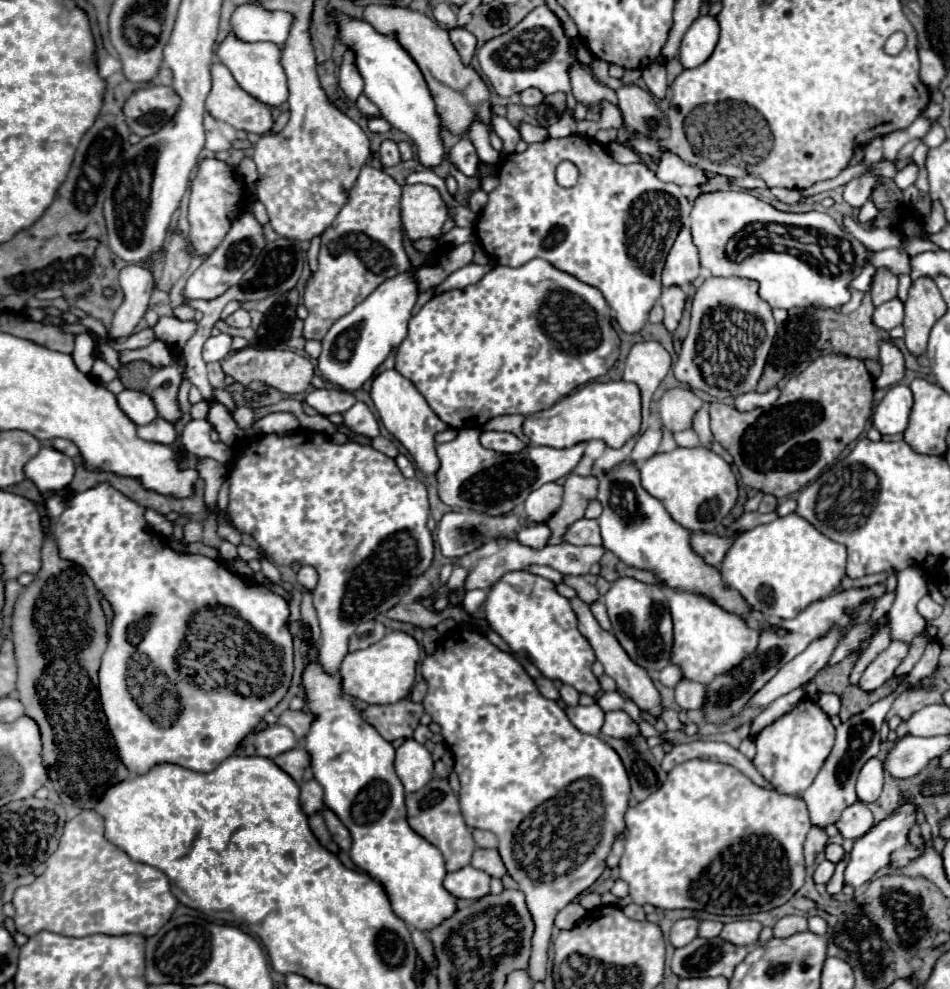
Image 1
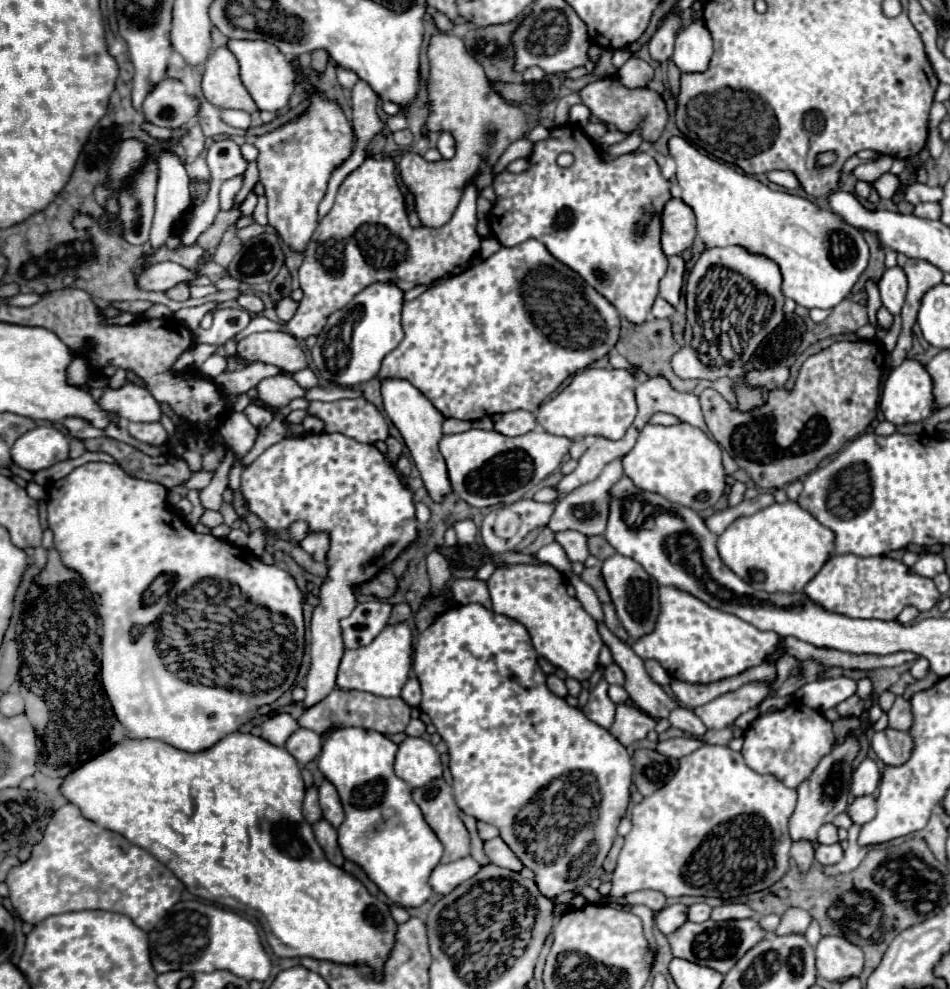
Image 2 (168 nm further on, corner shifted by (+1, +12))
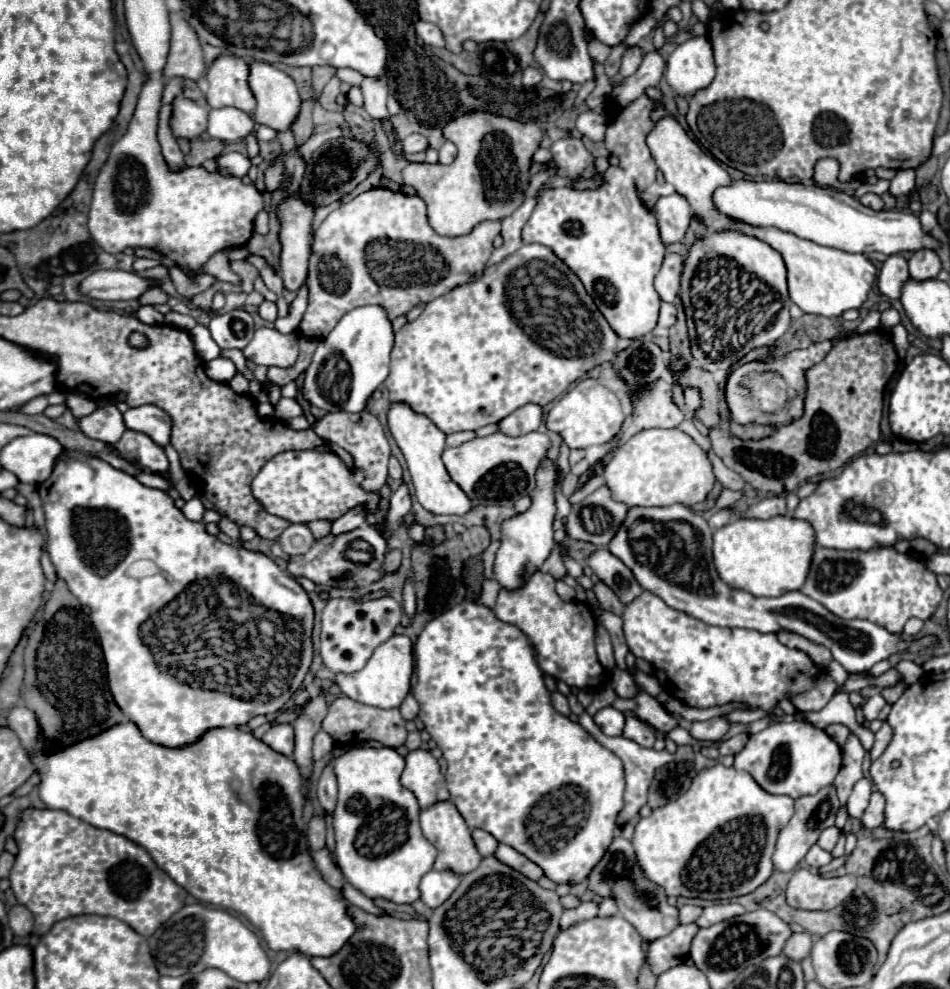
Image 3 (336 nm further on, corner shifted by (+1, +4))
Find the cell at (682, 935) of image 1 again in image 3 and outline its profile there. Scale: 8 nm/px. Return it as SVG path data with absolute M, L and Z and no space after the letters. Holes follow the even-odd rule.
M623 836L613 838L605 856L591 870L591 874L587 878L587 888L601 898L613 898L617 902L621 916L627 922L631 922L633 928L639 932L639 936L647 942L663 938L679 926L677 908L667 902L667 894L661 886L657 886L649 878L645 878L643 870L637 864L633 844L629 840L625 840Z

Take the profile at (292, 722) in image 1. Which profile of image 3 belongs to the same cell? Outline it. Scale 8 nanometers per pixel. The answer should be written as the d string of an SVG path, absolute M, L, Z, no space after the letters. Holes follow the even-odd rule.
M339 696L333 700L333 704L329 706L329 712L323 720L323 730L329 732L333 736L333 740L337 744L347 744L355 746L359 742L367 742L367 740L377 740L387 748L399 748L401 744L405 744L407 738L407 730L405 730L405 720L401 718L399 710L381 710L381 708L373 708L373 706L365 706L359 704L347 696Z

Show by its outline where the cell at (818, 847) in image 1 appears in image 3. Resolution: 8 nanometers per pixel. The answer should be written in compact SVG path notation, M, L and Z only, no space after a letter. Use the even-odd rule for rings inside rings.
M801 868L793 872L785 890L785 900L797 910L833 910L853 894L855 886L855 876L825 878Z

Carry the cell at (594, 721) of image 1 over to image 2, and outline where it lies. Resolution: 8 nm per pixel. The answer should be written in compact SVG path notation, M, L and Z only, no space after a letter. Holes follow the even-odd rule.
M601 680L589 694L589 700L585 706L581 706L581 712L593 720L595 724L603 726L603 728L609 728L611 726L611 720L615 718L615 704L609 700L607 696L607 688L609 684L605 680Z

